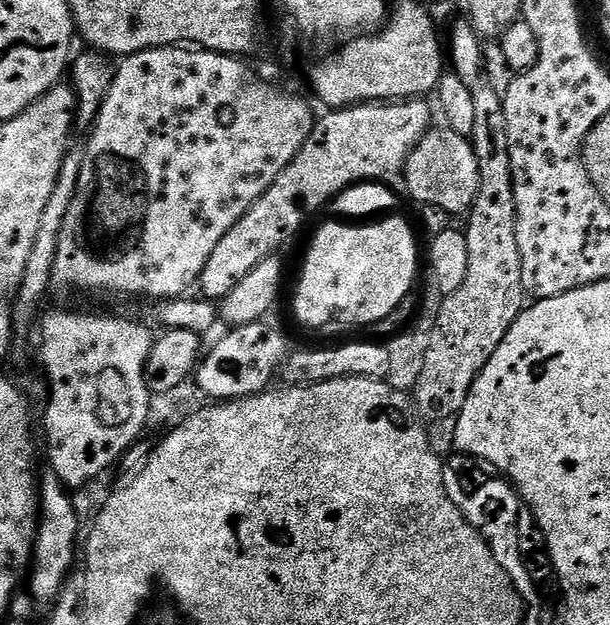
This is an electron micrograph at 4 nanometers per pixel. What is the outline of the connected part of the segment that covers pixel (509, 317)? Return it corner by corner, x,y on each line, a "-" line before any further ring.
462,17
453,27
449,39
447,35
447,57
451,67
463,84
471,91
475,101
475,127
471,134
475,161
479,161
479,193
473,208
467,213
469,224
463,227
467,237
467,277
455,293
444,296
437,311
437,320
431,323
433,337
423,371
418,383
411,390
411,399
416,410
429,419
452,420
463,409
471,385
479,377
483,365
491,361
491,353
499,349
499,341
507,337
507,329
515,325
521,312
527,306
527,296
523,289
523,261
519,261
519,237
517,236
517,210
515,209
515,185
511,177
511,145
507,137
507,113
499,91
496,91
481,74
485,71
485,51
481,48
483,36
468,18

